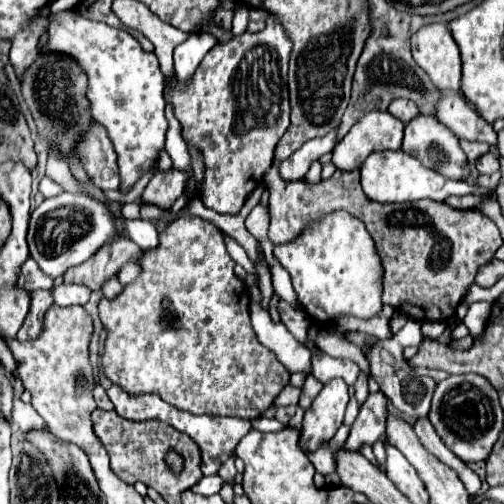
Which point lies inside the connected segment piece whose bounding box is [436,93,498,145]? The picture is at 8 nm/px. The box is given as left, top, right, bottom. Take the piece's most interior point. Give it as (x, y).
(454, 112)

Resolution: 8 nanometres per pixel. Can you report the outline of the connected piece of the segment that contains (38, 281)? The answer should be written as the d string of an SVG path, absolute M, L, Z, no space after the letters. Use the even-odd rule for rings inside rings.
M29 257L26 263L22 265L22 271L16 279L18 287L24 291L36 291L36 289L52 289L52 279L48 275L44 275L34 259Z

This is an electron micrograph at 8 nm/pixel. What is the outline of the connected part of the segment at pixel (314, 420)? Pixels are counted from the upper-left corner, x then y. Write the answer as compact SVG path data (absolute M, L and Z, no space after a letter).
M342 379L326 383L320 395L314 399L312 407L304 413L298 447L304 453L312 453L318 447L322 447L322 443L330 441L338 431L338 427L342 425L346 405L348 405L348 385Z

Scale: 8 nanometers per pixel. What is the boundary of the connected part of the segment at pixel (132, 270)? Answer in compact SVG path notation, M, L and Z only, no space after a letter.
M126 265L126 267L120 271L118 281L120 281L122 285L128 285L128 283L134 283L138 277L140 277L140 267L138 267L138 265Z

